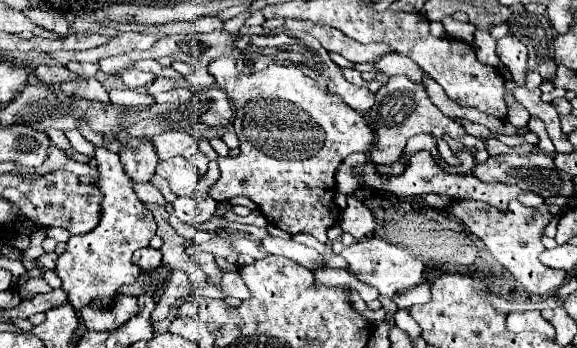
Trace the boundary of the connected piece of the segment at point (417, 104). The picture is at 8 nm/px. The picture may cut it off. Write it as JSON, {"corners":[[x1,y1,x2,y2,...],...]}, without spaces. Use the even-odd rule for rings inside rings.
{"corners":[[391,76,387,80,387,84,383,84,377,94,375,94,375,104,373,108,369,110,367,114,367,124,369,128,377,134,377,142,371,146,369,150,369,156,371,156,371,162,375,164,393,164,399,160,403,148,405,148,405,142,415,136,415,134,435,134,437,138,441,136,449,136,457,142,461,142,465,148,469,150,475,150,473,158,477,162,481,160,487,160,489,158,489,152,487,152,487,144,483,138,475,138,475,136,469,136,465,132,465,128,461,124,457,124,455,120,447,118,427,96,427,92,413,84,409,78,405,76]]}

